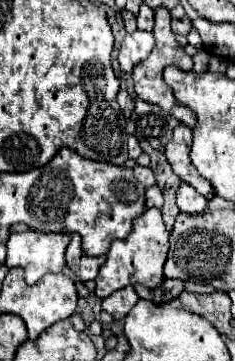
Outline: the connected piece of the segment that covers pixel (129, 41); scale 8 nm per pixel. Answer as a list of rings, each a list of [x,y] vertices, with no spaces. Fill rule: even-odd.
[[[135,31],[131,35],[125,37],[121,49],[119,49],[119,65],[121,65],[121,71],[125,73],[131,73],[133,67],[147,59],[149,53],[153,51],[155,47],[155,37],[153,33],[147,33],[147,31]]]

